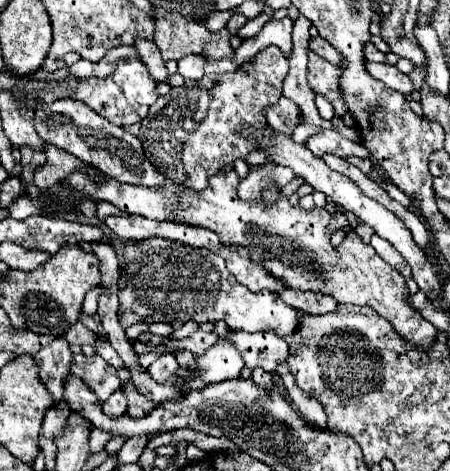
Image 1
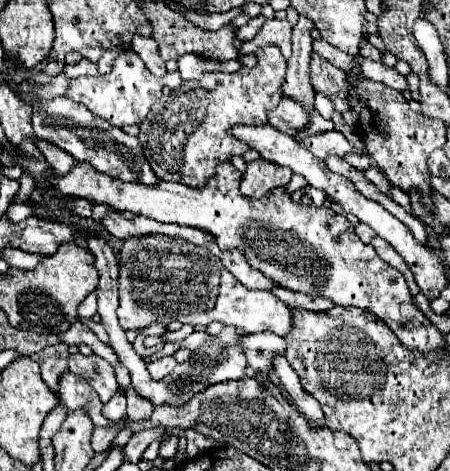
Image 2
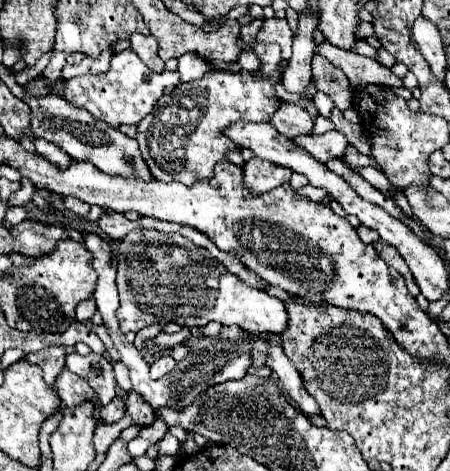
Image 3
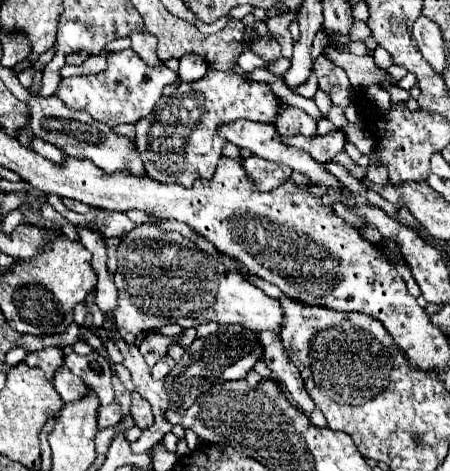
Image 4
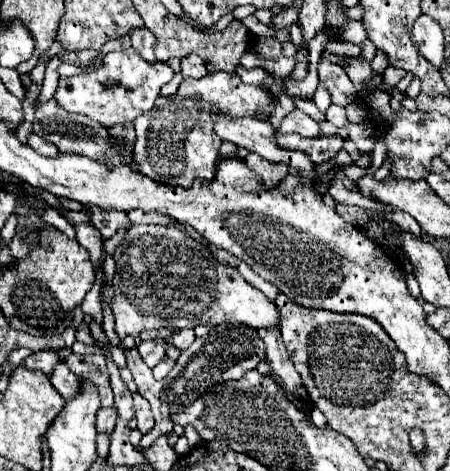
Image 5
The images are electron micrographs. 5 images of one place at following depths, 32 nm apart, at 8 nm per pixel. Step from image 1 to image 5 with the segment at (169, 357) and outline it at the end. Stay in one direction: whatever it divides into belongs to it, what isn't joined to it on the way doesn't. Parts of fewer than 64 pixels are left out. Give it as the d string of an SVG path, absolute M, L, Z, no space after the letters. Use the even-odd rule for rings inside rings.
M162 358L154 368L152 368L152 372L154 372L154 378L156 380L160 380L160 378L164 378L172 368L174 368L174 360L170 360L170 358Z

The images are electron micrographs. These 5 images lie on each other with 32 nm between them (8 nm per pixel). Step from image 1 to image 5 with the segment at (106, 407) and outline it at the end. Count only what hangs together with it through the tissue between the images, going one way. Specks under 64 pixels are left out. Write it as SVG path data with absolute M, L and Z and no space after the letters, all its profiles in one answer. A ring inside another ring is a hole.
M116 406L100 408L98 420L96 420L98 432L112 432L114 426L116 426L116 420L118 420L118 410L116 410Z

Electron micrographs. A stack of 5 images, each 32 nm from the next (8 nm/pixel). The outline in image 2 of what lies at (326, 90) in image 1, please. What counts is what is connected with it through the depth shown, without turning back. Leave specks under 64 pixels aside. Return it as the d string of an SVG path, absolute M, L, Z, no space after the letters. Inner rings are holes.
M312 54L310 56L310 82L312 82L314 92L322 92L324 96L328 96L340 114L348 110L348 102L346 102L348 92L344 92L344 72L340 68Z

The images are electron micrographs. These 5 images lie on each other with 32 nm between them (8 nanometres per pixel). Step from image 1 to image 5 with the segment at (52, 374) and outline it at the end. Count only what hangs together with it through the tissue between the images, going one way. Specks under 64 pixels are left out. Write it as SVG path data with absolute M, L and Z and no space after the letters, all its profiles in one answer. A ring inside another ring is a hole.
M40 350L30 354L22 364L26 364L28 368L42 370L46 376L52 376L56 364L60 364L60 356L58 356L58 350Z

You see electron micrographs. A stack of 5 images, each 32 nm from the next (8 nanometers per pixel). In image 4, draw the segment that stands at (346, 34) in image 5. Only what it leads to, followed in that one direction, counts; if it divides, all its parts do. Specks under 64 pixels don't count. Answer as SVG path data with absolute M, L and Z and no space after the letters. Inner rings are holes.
M356 22L356 28L350 29L350 38L352 42L358 42L358 40L366 40L370 36L370 28L366 26L366 22Z

